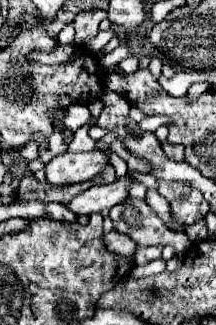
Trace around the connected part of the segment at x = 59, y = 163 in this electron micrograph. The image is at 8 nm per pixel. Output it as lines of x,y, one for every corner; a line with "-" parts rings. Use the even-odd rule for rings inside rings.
64,152
46,164
46,180
50,184
76,184
94,178
106,166
104,152

